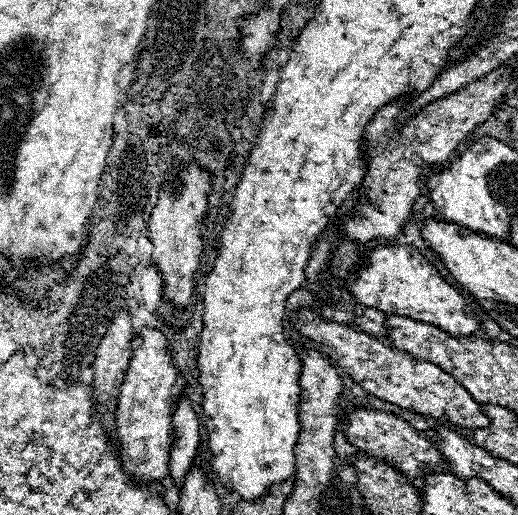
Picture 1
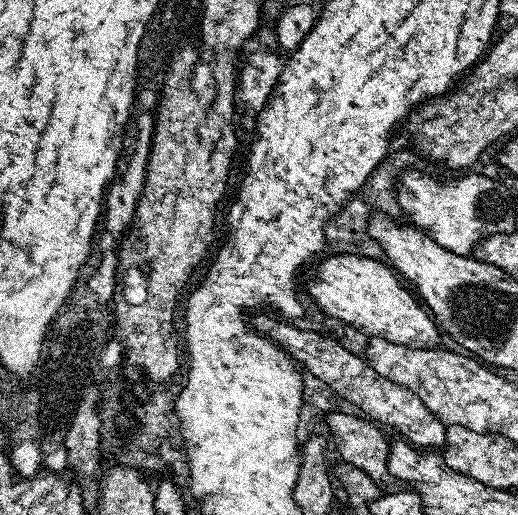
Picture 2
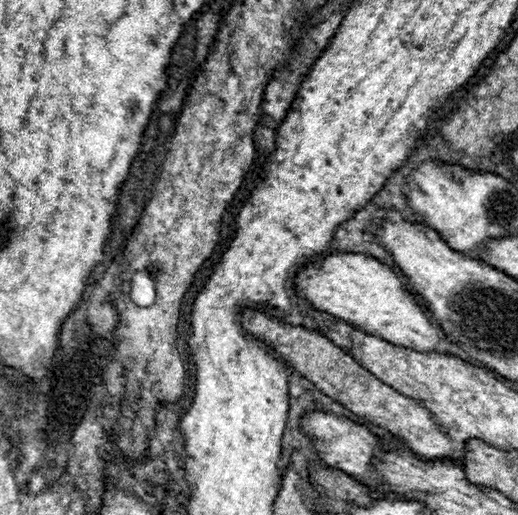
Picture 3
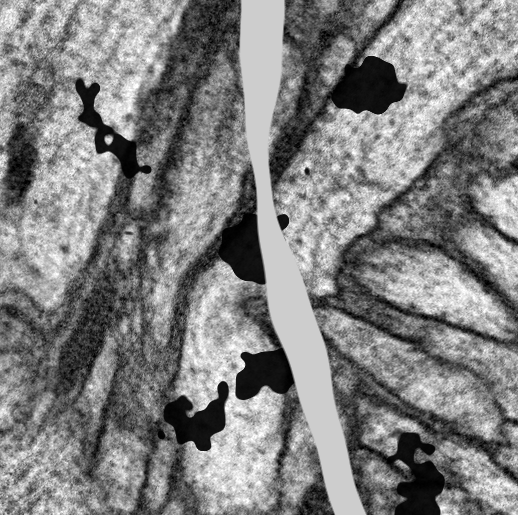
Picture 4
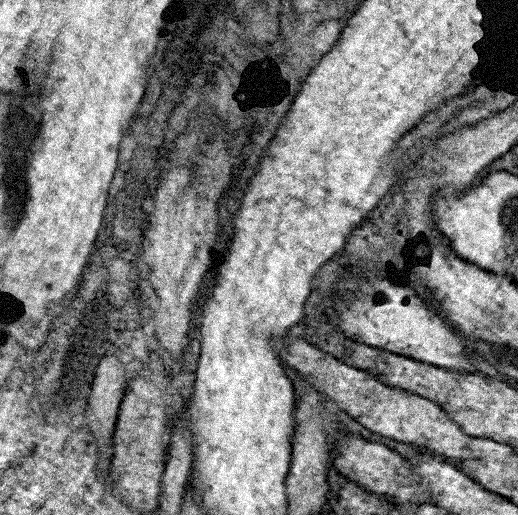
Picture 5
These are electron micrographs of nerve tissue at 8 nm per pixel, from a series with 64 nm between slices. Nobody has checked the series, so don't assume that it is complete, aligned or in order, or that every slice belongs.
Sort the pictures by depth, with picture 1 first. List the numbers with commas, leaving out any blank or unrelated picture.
1, 5, 4, 2, 3

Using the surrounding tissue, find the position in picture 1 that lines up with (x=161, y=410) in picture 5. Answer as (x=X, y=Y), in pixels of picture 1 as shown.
(x=164, y=391)

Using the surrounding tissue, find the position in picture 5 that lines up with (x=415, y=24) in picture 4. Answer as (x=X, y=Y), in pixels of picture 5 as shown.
(x=359, y=51)

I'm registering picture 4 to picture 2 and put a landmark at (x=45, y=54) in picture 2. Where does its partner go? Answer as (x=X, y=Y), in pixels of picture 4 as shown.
(x=83, y=8)

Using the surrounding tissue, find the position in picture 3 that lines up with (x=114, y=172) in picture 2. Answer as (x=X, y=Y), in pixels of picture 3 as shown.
(x=127, y=170)

